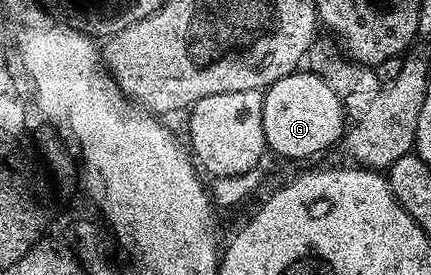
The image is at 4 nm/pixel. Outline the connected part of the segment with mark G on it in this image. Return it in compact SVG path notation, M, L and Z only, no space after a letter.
M300 70L270 84L263 92L262 122L268 149L287 160L307 160L330 144L338 145L345 135L345 111L337 94L315 72Z

